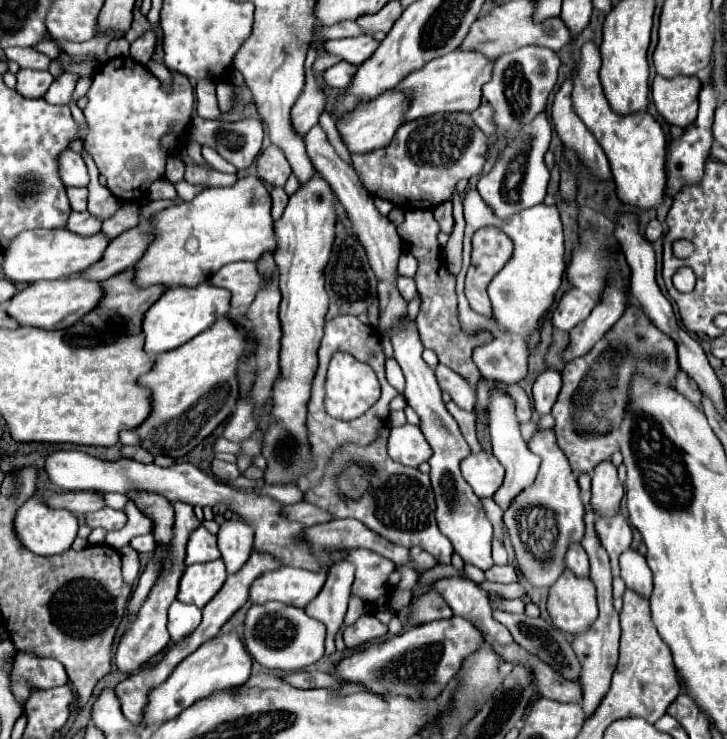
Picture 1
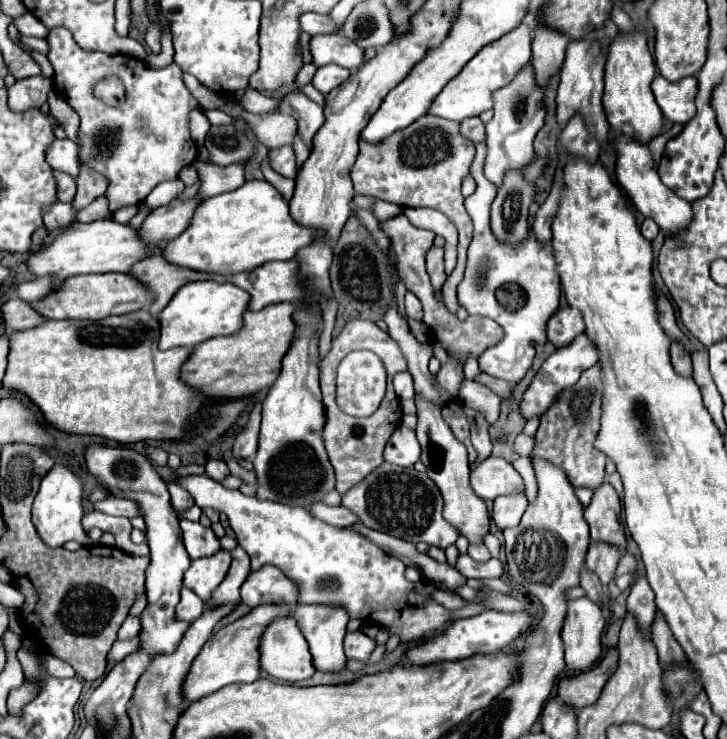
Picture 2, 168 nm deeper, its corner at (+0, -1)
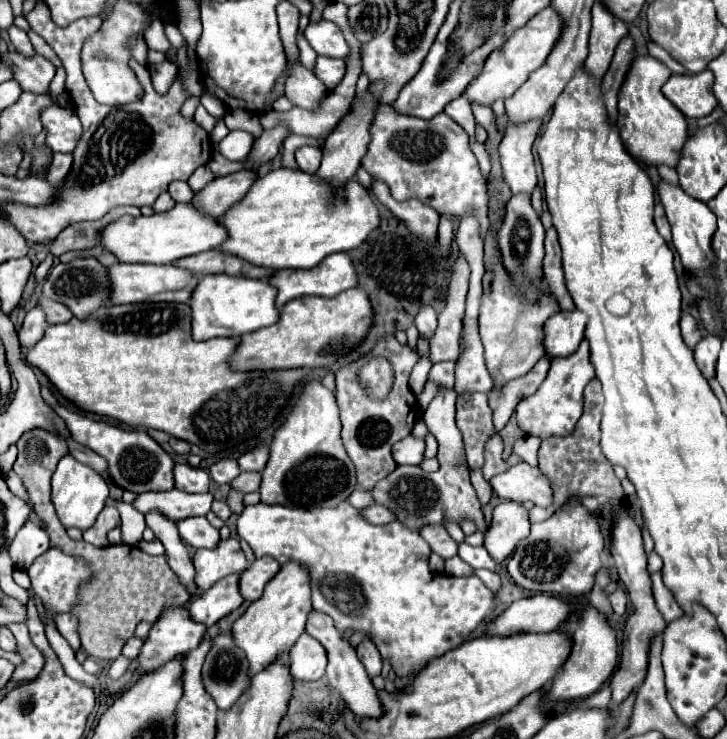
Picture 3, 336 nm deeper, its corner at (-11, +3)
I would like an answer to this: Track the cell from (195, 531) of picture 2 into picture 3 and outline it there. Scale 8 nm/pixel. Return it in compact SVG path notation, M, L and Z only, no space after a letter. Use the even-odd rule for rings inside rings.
M206 517L182 519L178 521L178 531L180 531L180 537L196 549L212 549L212 547L218 547L220 543L218 529L214 529Z

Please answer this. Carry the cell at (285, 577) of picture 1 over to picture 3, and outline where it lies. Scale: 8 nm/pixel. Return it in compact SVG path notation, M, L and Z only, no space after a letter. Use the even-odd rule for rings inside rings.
M272 557L256 559L240 577L240 593L244 595L244 599L246 601L260 599L264 585L270 579L274 579L278 571L280 571L280 563L276 563L276 559Z

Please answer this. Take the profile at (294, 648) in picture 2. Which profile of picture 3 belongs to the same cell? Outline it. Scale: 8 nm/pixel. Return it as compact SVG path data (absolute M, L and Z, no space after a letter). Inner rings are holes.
M308 633L300 635L288 653L290 675L300 681L316 681L324 677L326 663L328 659L324 647L320 647L320 643L316 643L316 639L312 639Z

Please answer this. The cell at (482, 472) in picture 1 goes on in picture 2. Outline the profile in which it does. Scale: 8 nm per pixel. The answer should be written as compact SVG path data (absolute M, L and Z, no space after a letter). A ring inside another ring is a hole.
M487 457L471 471L471 487L483 501L497 499L499 495L513 495L523 491L523 479L511 463L497 457Z

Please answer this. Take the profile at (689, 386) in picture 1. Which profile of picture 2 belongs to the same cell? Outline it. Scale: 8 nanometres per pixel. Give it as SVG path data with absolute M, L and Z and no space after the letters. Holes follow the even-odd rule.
M673 341L671 343L671 363L675 367L675 371L683 377L691 377L691 355L689 351L683 347L683 343Z

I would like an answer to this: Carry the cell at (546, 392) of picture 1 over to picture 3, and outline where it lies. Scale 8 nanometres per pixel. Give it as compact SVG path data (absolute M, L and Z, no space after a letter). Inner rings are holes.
M528 435L524 439L520 439L516 445L514 445L514 453L520 455L522 461L526 461L528 465L536 465L536 451L540 447L540 437L536 435Z

